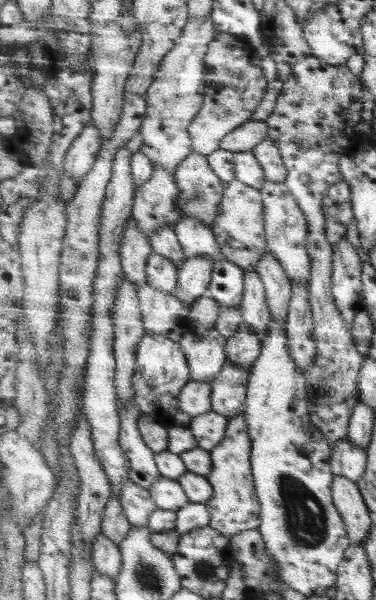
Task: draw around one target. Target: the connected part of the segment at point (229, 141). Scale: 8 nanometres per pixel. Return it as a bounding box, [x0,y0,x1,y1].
[222,120,270,152]

